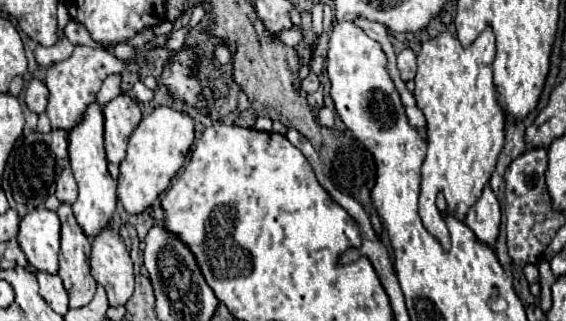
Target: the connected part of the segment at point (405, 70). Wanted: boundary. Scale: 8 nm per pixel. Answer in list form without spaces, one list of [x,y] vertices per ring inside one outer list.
[[[403,49],[397,55],[397,69],[399,69],[403,81],[411,81],[415,77],[417,65],[415,65],[415,53],[411,49]]]

